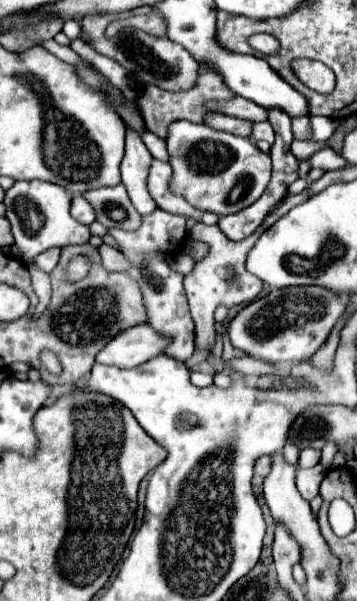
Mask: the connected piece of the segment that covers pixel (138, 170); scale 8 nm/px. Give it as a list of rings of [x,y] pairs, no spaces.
[[[126,128],[126,156],[120,166],[122,184],[126,186],[128,196],[140,214],[152,212],[156,208],[146,188],[146,172],[150,170],[150,160],[152,156],[144,146],[142,138],[138,136],[138,132],[132,128]]]

